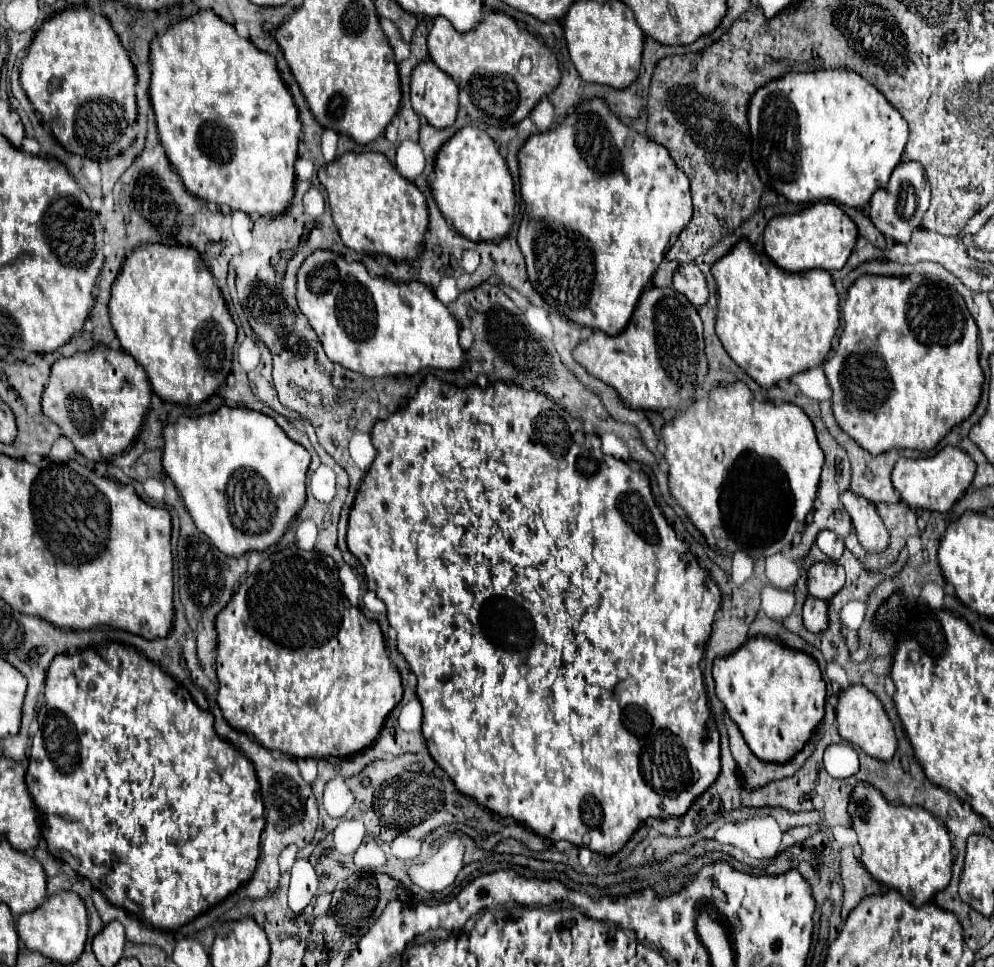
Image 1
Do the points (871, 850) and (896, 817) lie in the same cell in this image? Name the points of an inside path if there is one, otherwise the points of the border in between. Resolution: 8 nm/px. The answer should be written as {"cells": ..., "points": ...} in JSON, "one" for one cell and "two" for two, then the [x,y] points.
{"cells":"one","points":[[882,820]]}

